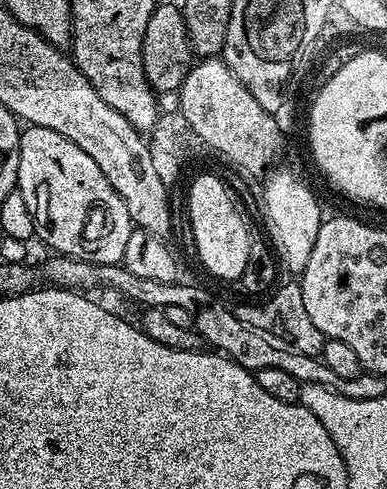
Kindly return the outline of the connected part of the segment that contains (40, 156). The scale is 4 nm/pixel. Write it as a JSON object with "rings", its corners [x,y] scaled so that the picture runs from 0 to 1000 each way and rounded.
{"rings":[[[72,258],[52,278],[52,325],[47,327],[44,382],[67,409],[67,425],[83,429],[93,460],[93,487],[127,503],[127,513],[155,524],[222,532],[243,540],[310,540],[320,534],[326,499],[336,491],[346,456],[336,434],[326,434],[326,417],[305,393],[264,360],[264,344],[202,303],[171,278],[140,270],[129,262]]]}

